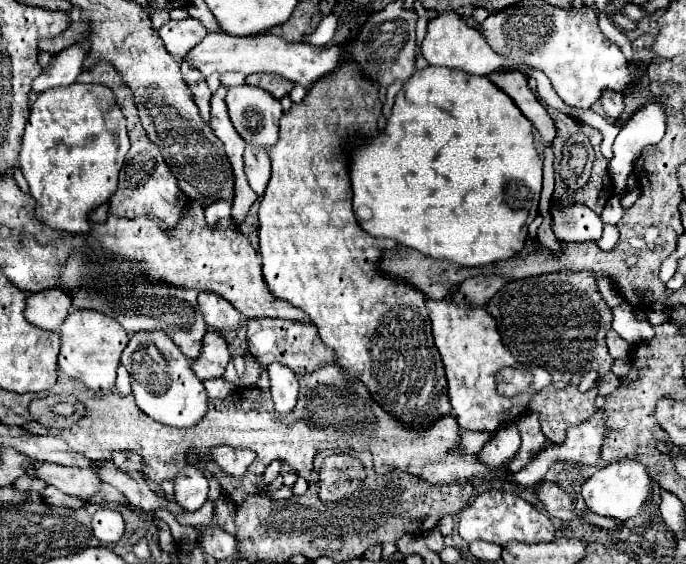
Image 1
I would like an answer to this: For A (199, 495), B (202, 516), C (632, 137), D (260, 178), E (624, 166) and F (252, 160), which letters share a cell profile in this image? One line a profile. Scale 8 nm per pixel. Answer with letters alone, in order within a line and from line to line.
A
B
C E
D F

